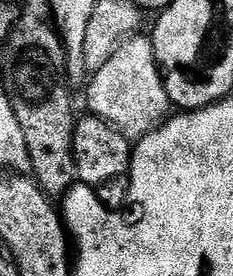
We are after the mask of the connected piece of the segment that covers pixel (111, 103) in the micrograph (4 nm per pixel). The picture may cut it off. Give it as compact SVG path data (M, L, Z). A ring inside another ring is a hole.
M138 33L127 40L103 66L92 72L87 83L88 110L115 125L115 129L119 129L119 133L123 133L130 141L142 139L160 127L171 111L165 77L155 57L152 38L145 36L144 39L143 36Z

